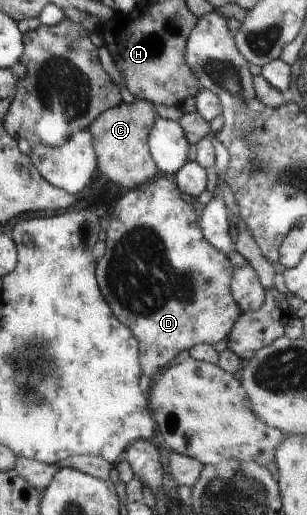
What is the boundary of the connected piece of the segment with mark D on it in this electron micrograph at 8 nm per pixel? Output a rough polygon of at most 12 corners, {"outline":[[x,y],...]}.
{"outline":[[162,176],[109,215],[100,294],[151,377],[230,336],[235,267]]}

